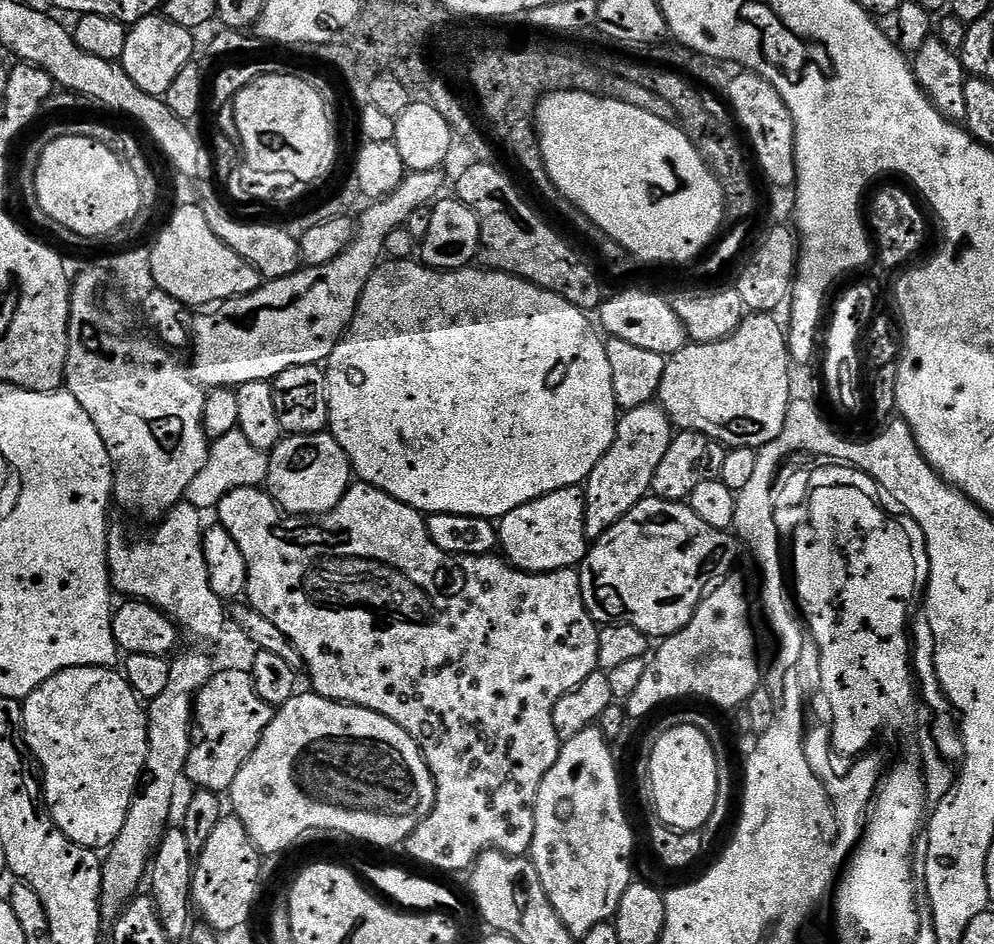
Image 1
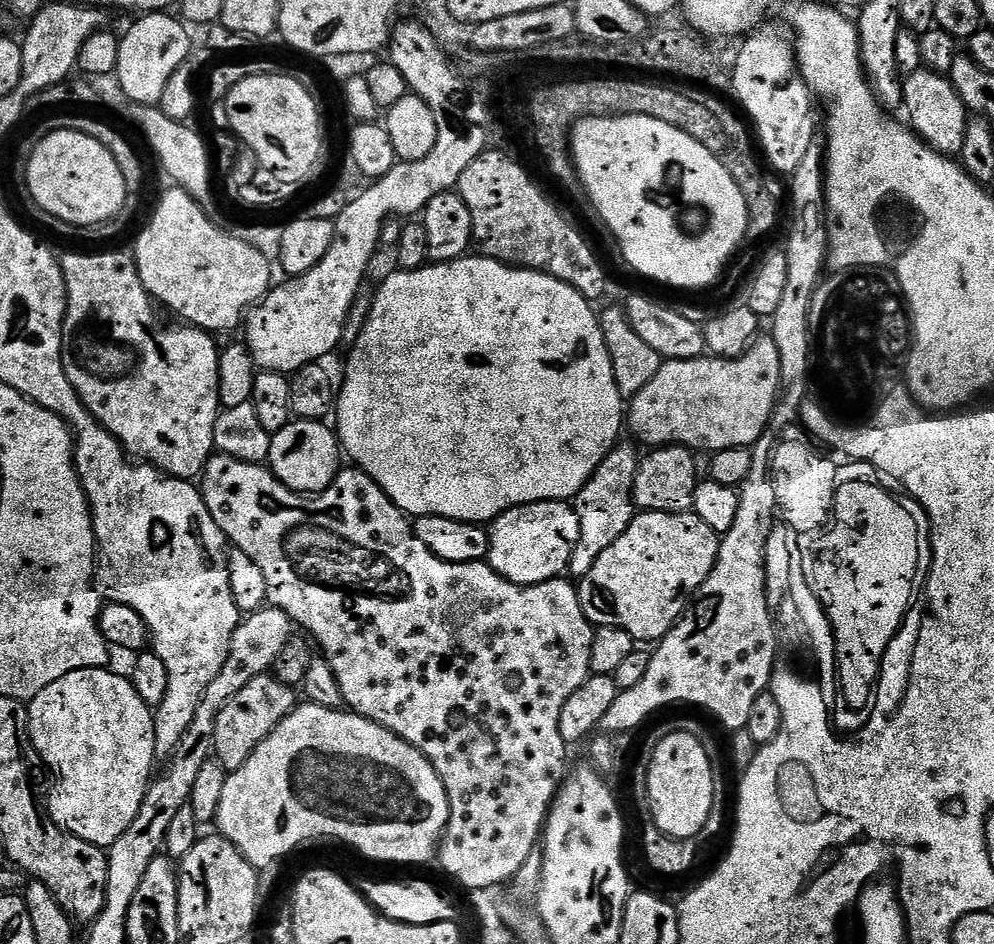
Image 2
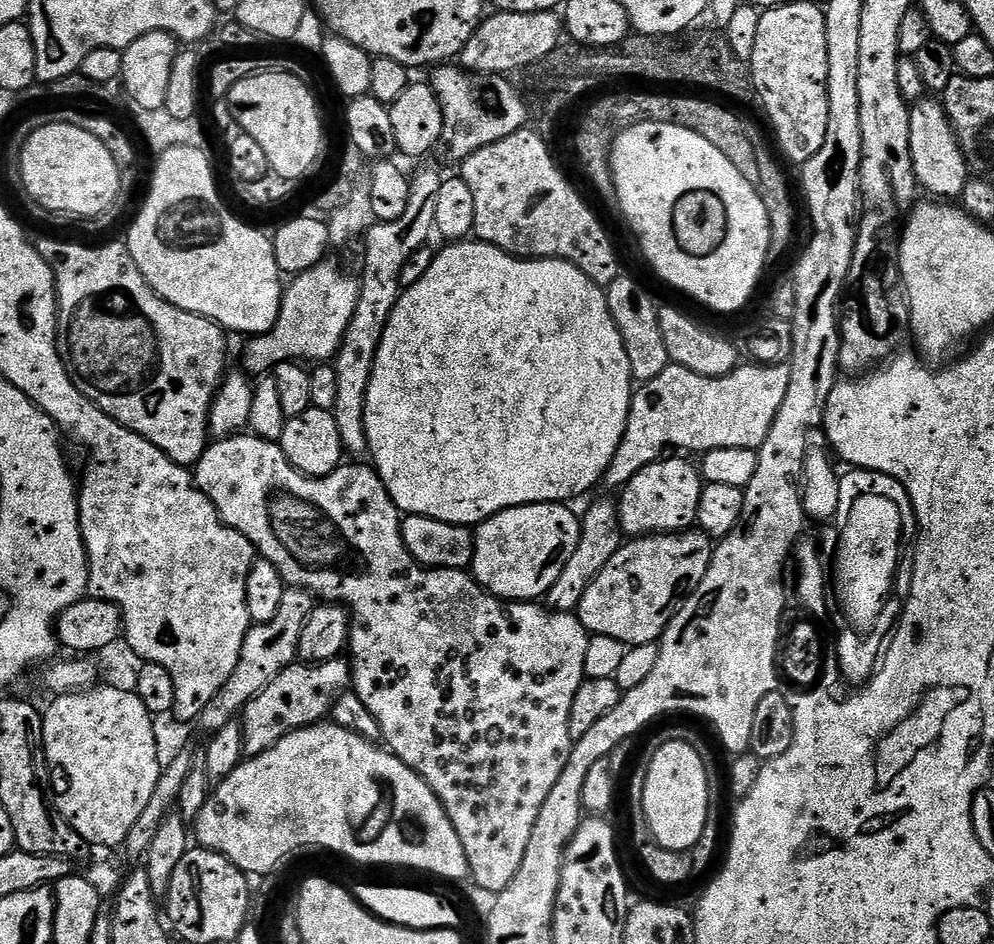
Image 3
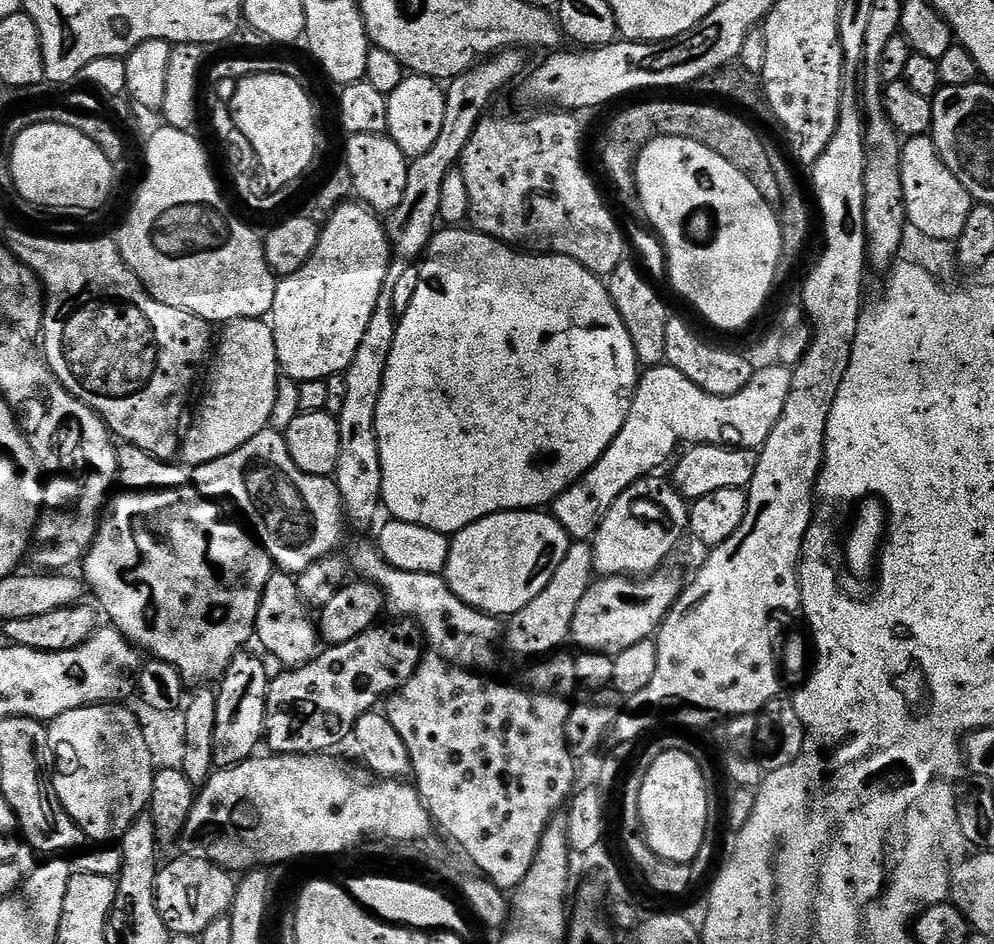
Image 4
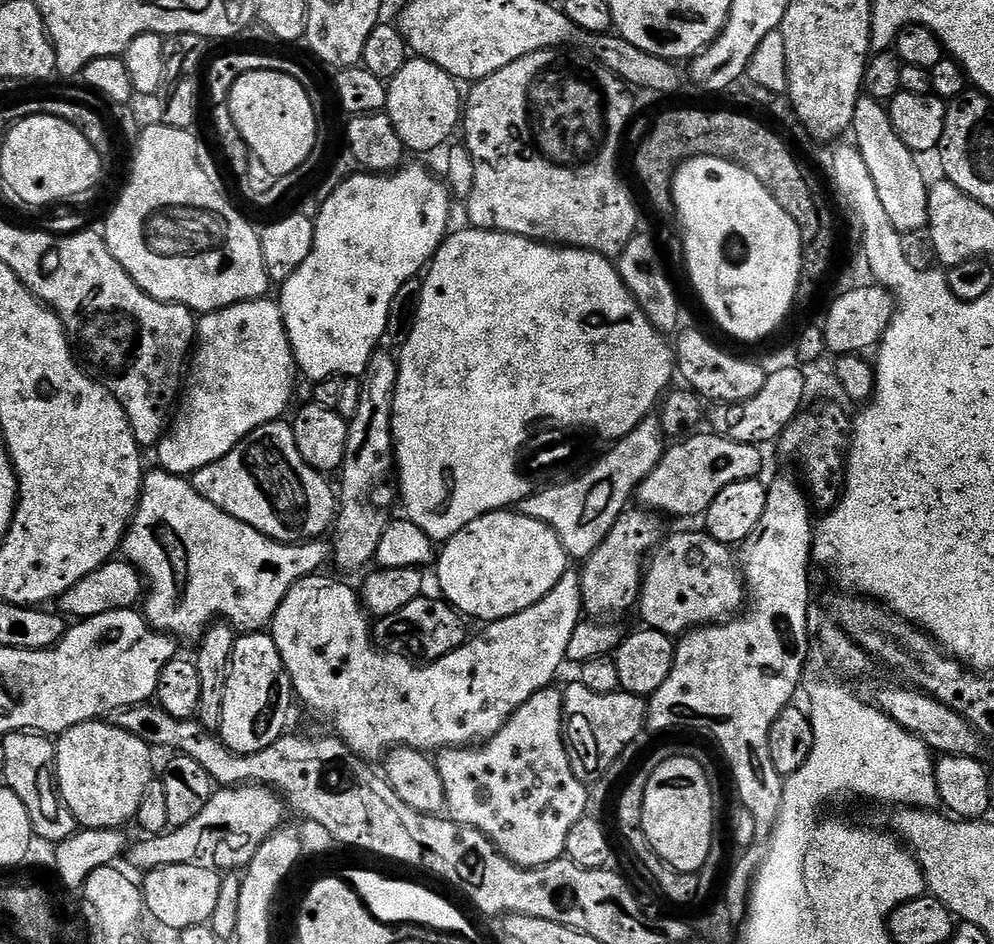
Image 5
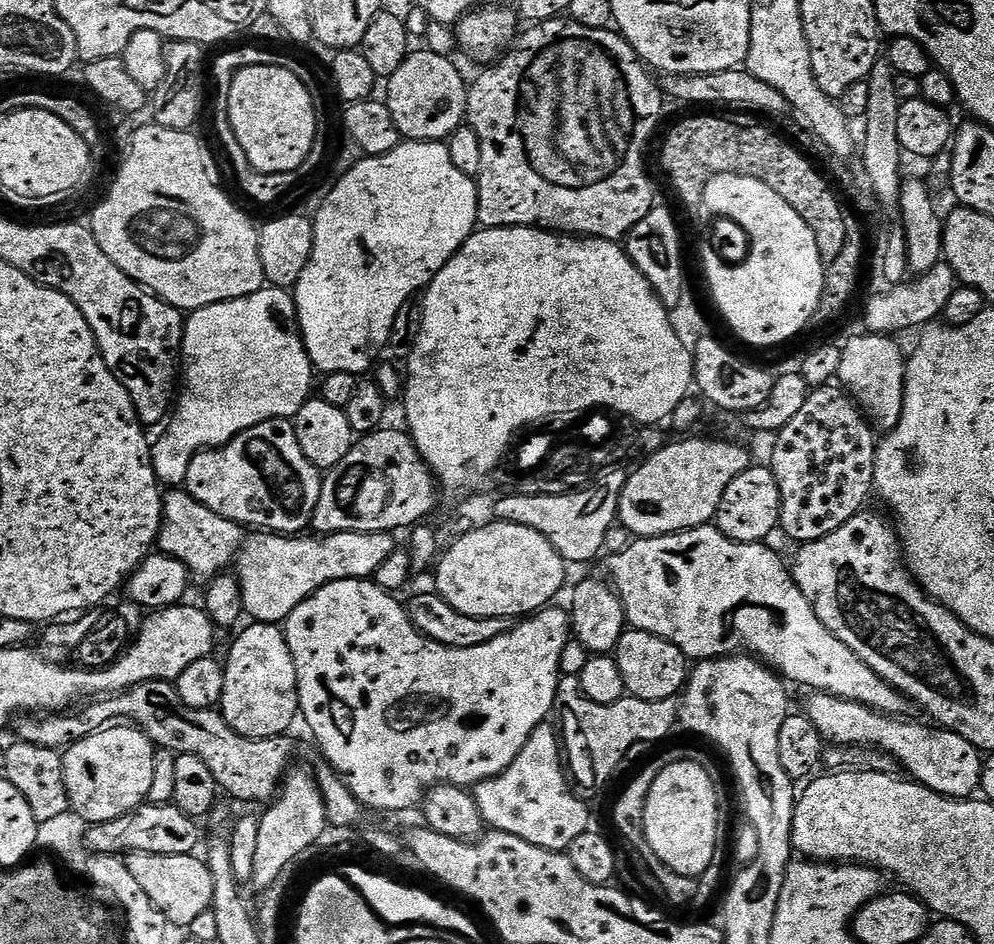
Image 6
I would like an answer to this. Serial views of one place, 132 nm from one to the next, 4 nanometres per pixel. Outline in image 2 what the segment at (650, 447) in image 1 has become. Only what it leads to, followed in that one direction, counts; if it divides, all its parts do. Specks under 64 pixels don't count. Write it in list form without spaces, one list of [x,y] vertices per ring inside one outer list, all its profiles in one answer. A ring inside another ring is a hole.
[[[617,443],[616,447],[608,451],[608,457],[596,467],[586,486],[582,486],[582,490],[574,498],[574,507],[580,519],[580,537],[568,563],[568,572],[573,577],[584,577],[590,566],[598,562],[598,554],[602,554],[606,546],[618,542],[626,526],[630,526],[633,516],[637,515],[638,509],[632,499],[632,491],[642,456],[641,453],[636,453],[635,443],[624,443]]]

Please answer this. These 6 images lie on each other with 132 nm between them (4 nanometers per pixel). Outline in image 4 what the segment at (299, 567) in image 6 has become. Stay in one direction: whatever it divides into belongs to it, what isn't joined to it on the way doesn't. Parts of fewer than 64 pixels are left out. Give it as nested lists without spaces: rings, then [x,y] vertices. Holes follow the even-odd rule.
[[[124,446],[119,449],[120,454],[120,475],[118,477],[119,487],[136,488],[136,492],[124,492],[113,495],[109,499],[101,517],[100,525],[96,527],[96,537],[94,542],[88,547],[88,553],[82,561],[83,579],[87,587],[96,595],[95,603],[109,616],[111,627],[116,628],[125,636],[135,648],[139,648],[141,653],[147,654],[153,660],[161,660],[170,666],[174,666],[182,674],[185,685],[204,686],[213,680],[219,681],[228,667],[232,664],[235,656],[241,655],[244,648],[256,634],[256,619],[258,618],[258,608],[262,602],[262,596],[266,590],[266,584],[270,582],[274,571],[274,561],[272,555],[264,549],[263,544],[256,539],[251,531],[245,530],[239,523],[231,524],[228,520],[220,517],[220,512],[215,503],[206,496],[201,496],[200,491],[190,483],[190,476],[179,463],[159,460],[144,452],[140,448]]]

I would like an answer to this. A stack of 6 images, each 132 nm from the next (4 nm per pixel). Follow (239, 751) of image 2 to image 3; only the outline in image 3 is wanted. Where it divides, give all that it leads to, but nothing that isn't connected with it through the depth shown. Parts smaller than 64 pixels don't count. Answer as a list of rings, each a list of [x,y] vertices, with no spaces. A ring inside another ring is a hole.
[[[347,659],[327,660],[324,664],[291,664],[266,690],[245,706],[239,717],[244,756],[251,758],[270,750],[286,735],[319,724],[331,713],[334,702],[350,688],[350,664]]]

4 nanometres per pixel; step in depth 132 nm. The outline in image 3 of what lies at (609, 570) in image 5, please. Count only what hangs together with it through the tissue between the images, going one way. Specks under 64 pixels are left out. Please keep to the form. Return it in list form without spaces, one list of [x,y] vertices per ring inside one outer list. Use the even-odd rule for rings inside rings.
[[[672,454],[647,464],[618,496],[620,531],[625,537],[655,536],[661,532],[682,532],[696,524],[696,511],[705,481],[699,467],[688,460],[679,460]],[[672,456],[672,457],[671,457]],[[669,459],[669,460],[668,460]],[[621,495],[621,496],[620,496]]]

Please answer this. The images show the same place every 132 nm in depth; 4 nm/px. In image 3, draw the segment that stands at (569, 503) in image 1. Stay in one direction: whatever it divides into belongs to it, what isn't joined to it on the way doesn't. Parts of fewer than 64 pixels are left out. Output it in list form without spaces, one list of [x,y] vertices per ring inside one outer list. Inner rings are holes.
[[[564,502],[523,504],[475,525],[470,575],[485,592],[505,602],[536,602],[547,597],[578,546],[581,517],[568,508]]]

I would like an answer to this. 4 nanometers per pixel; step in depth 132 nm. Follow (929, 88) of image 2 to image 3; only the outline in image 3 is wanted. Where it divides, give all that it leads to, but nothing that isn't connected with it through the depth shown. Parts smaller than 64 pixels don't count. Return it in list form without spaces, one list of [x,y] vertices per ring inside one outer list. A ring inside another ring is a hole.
[[[936,98],[918,100],[909,107],[908,113],[910,114],[910,158],[917,185],[923,191],[925,188],[932,195],[929,197],[939,198],[944,202],[955,201],[962,194],[970,178],[970,169],[943,103]]]

